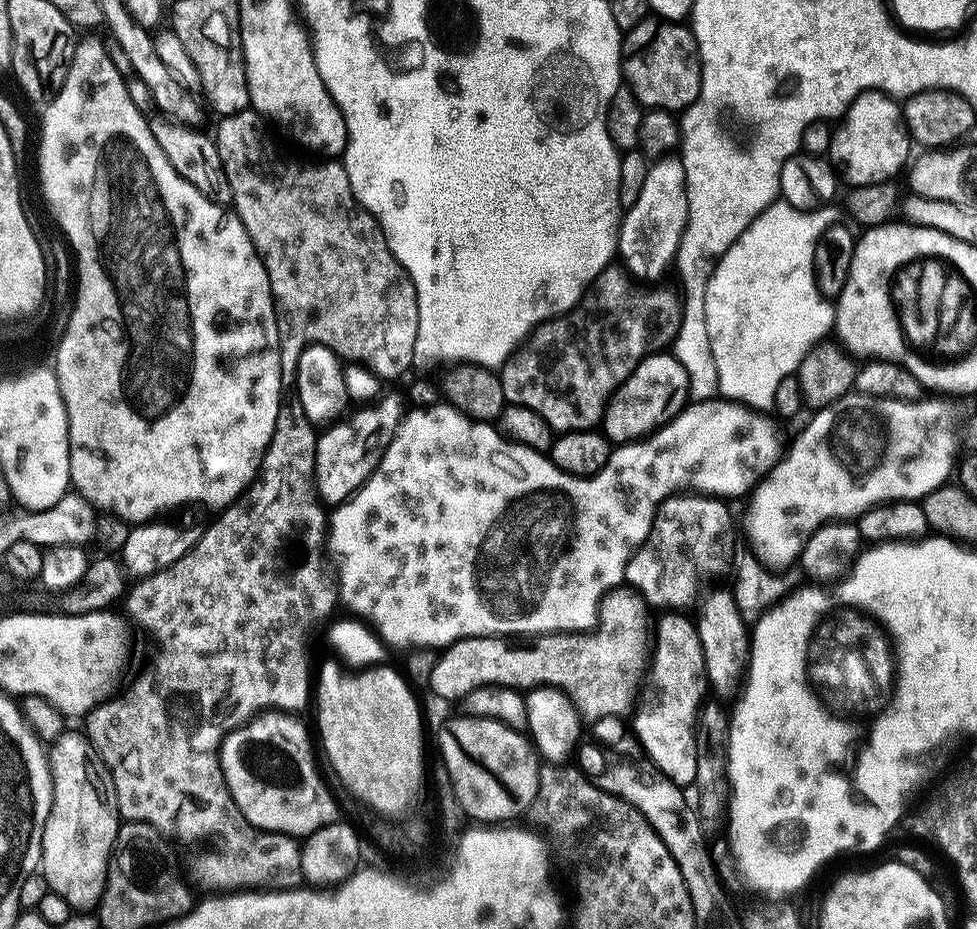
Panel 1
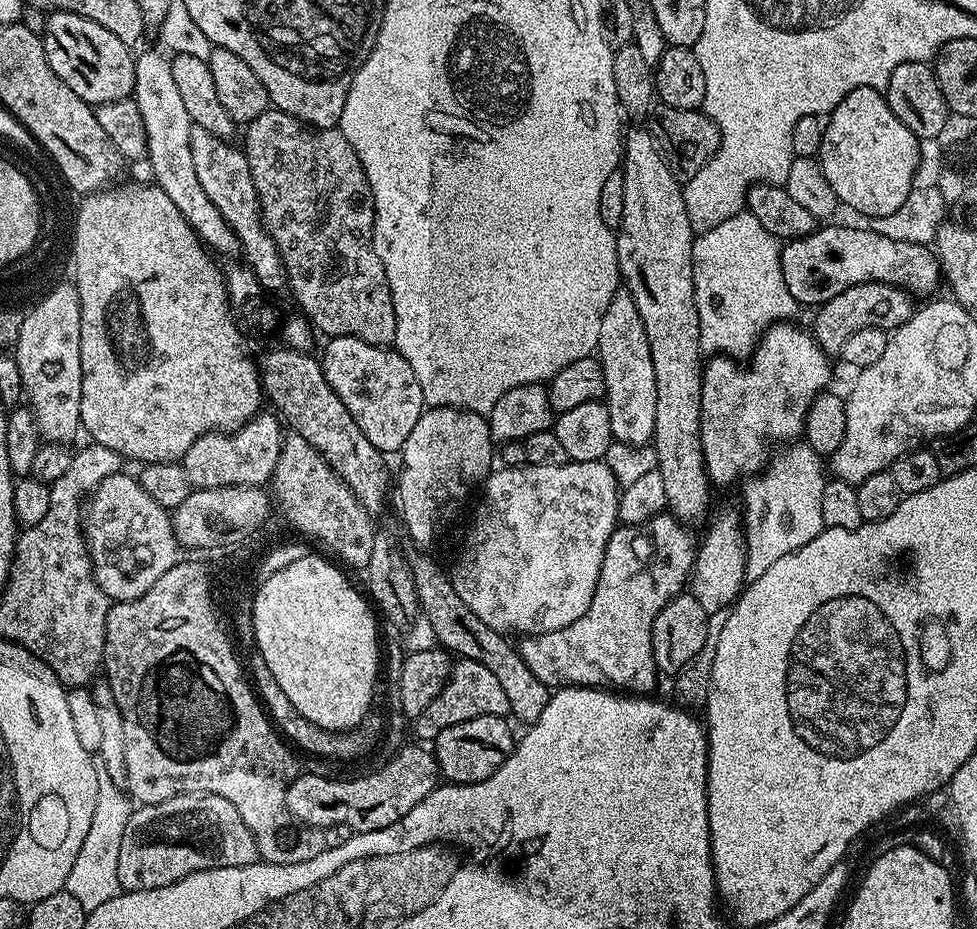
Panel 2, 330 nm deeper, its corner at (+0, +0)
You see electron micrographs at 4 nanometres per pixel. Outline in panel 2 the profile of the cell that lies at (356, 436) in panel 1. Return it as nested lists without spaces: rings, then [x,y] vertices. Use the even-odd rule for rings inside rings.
[[[333,336],[322,355],[326,382],[334,394],[342,398],[342,406],[346,406],[350,418],[358,422],[358,430],[370,438],[378,451],[399,453],[426,407],[422,386],[418,386],[410,362],[391,347],[362,342],[357,336]]]

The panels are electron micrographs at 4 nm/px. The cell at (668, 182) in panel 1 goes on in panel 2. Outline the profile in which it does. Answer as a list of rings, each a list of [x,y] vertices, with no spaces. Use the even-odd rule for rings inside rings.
[[[626,290],[617,291],[610,306],[606,306],[606,314],[602,314],[598,359],[604,371],[604,396],[610,410],[613,437],[622,444],[647,445],[656,432],[658,390],[654,358],[650,354],[650,342],[638,314],[638,306]]]

